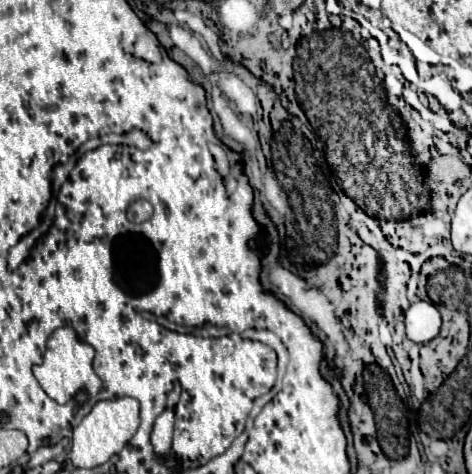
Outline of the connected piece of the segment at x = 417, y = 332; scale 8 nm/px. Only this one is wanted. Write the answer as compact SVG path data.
M429 302L411 304L411 308L405 312L405 328L409 340L431 342L441 330L441 314Z

